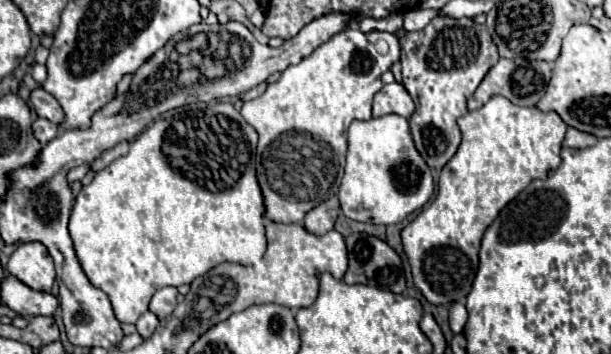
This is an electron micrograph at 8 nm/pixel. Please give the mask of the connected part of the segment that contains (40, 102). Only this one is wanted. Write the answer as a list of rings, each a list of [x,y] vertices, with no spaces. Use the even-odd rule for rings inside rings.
[[[35,89],[31,93],[31,103],[35,105],[35,111],[39,117],[45,117],[47,121],[51,121],[55,125],[61,125],[65,121],[65,113],[63,113],[61,105],[43,89]]]

